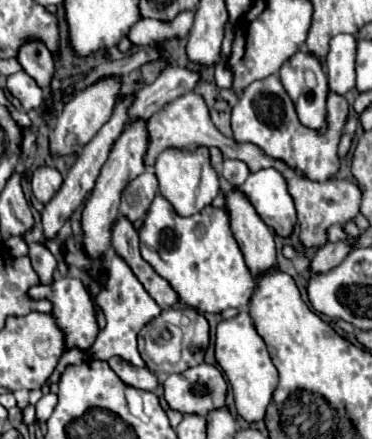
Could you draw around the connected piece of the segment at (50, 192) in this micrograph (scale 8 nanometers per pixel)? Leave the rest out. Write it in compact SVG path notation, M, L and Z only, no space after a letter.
M39 167L31 179L33 193L35 193L37 201L41 201L43 205L53 199L53 195L61 189L61 183L63 183L63 177L53 167Z

